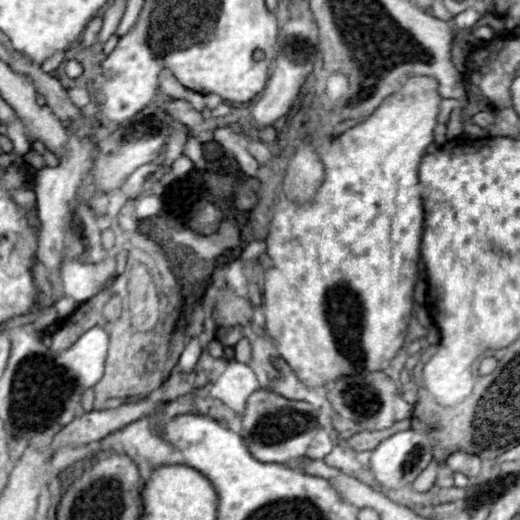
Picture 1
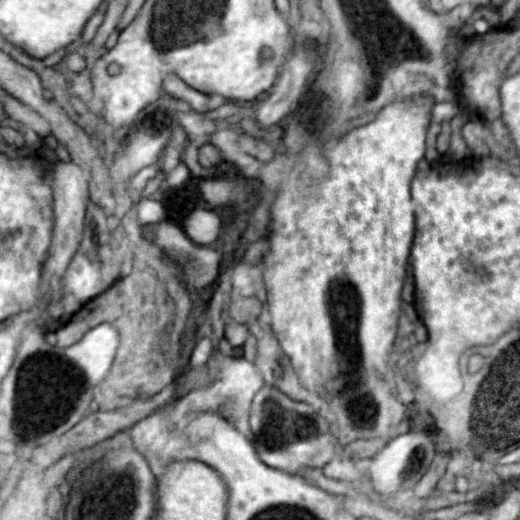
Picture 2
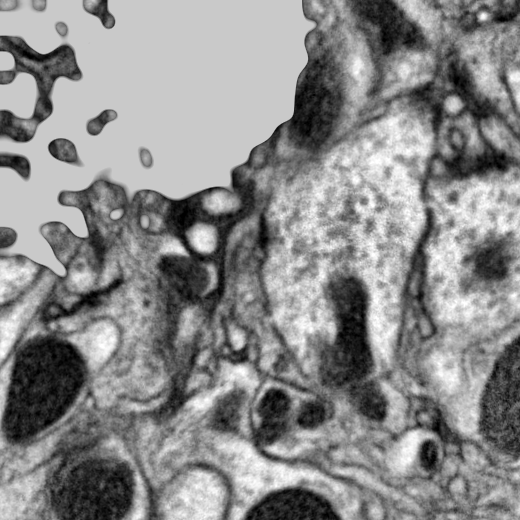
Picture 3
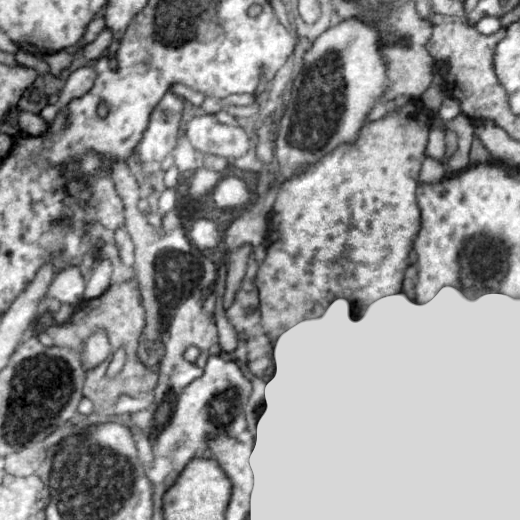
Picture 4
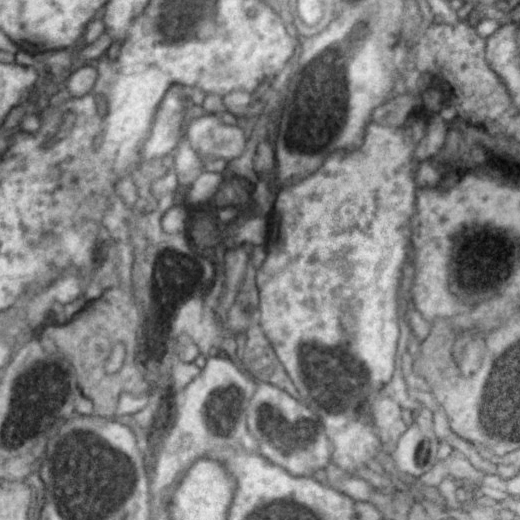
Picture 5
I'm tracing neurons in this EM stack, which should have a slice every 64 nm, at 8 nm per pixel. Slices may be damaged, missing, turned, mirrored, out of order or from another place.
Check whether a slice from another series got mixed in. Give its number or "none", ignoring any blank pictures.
none

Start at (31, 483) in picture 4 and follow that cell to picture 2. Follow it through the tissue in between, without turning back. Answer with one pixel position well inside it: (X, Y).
(55, 474)

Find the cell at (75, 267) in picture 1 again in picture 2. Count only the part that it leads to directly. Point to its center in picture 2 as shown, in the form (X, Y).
(82, 279)

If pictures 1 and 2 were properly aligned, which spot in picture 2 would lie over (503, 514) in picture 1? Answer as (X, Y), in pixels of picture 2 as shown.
(504, 517)

